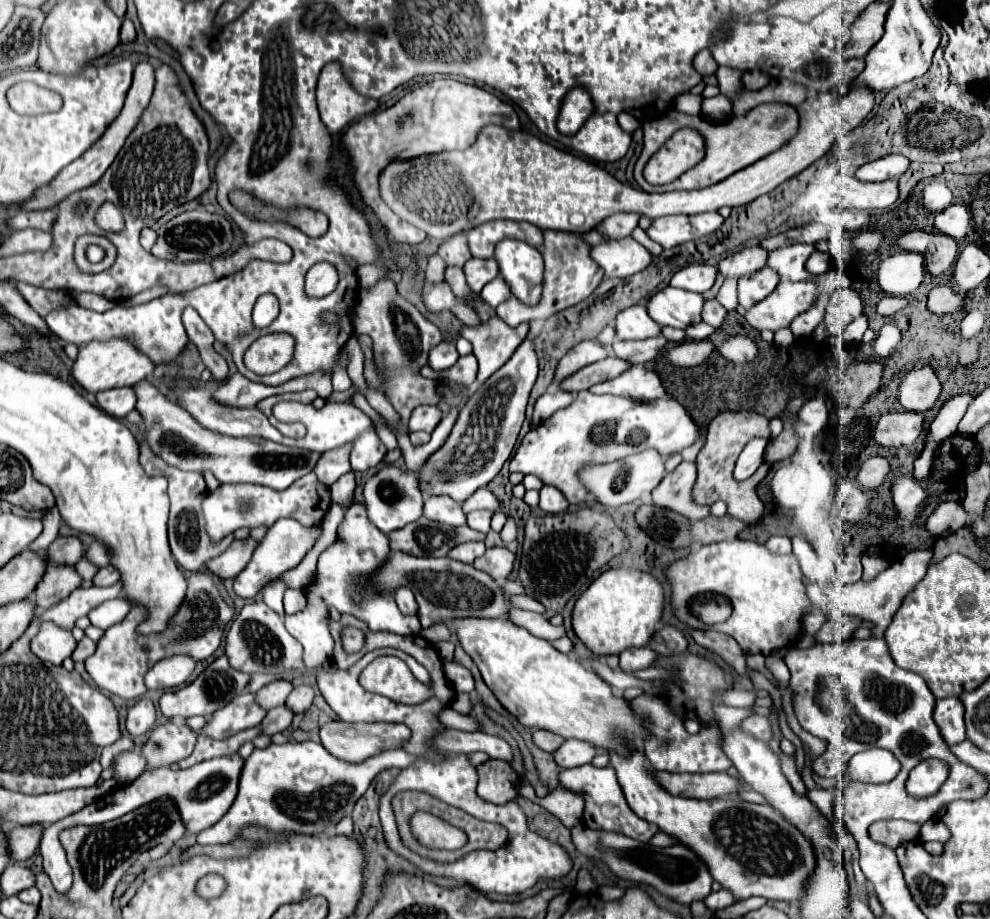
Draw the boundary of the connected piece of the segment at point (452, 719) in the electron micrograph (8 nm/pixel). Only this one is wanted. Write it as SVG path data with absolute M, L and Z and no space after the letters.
M443 707L443 711L439 713L439 721L445 723L445 727L463 729L463 731L475 731L479 727L471 717L465 717L465 715L453 711L451 707Z

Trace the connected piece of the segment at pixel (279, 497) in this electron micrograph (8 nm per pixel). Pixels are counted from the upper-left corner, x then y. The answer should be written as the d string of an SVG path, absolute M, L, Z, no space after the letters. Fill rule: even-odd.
M309 473L297 479L297 483L291 483L285 491L273 491L261 485L221 485L217 491L205 497L203 515L205 515L207 531L211 539L219 541L239 527L253 529L261 525L273 525L281 517L297 519L301 525L313 527L323 521L329 505L331 505L329 487L319 483L319 479L313 473Z

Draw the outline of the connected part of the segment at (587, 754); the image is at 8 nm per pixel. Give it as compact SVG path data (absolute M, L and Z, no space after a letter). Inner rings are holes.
M569 739L565 741L555 753L553 759L559 767L567 769L567 767L579 767L585 763L591 763L591 759L597 755L595 747L591 743L585 741L577 741L577 739Z

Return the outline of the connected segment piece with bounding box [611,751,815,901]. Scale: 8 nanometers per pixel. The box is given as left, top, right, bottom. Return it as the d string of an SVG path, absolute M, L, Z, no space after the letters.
M635 751L631 757L621 757L613 753L611 765L617 771L617 779L619 779L619 785L623 787L629 807L641 819L655 823L663 833L675 837L681 845L693 847L693 851L697 851L697 855L705 859L705 865L709 867L709 873L713 875L713 879L719 881L723 889L731 891L735 901L749 899L755 895L765 899L779 899L779 901L801 899L805 879L815 869L815 853L811 849L811 843L801 835L801 831L789 825L773 807L747 803L737 797L721 797L721 799L673 797L663 787L659 787L659 783L653 779L647 767L647 759L641 751Z

